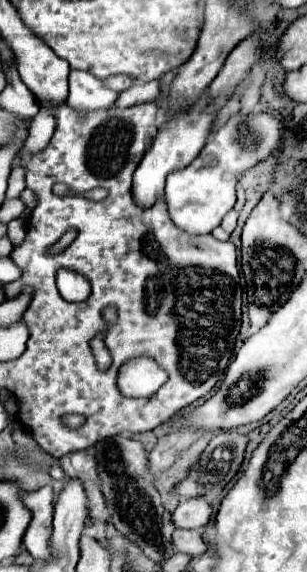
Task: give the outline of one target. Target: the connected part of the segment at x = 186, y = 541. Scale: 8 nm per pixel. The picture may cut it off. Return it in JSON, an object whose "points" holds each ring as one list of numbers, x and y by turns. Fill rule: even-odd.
{"points":[[175,530,173,532,173,544,179,552,185,552,189,556,201,556,207,552,207,544,201,536,201,530]]}

